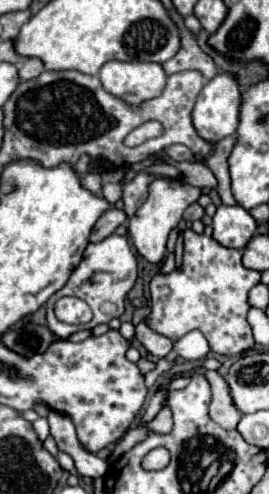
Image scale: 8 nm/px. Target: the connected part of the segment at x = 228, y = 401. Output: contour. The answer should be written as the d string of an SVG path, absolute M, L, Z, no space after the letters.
M206 371L206 377L212 385L212 405L210 417L224 429L236 429L236 405L230 397L230 387L218 371Z

